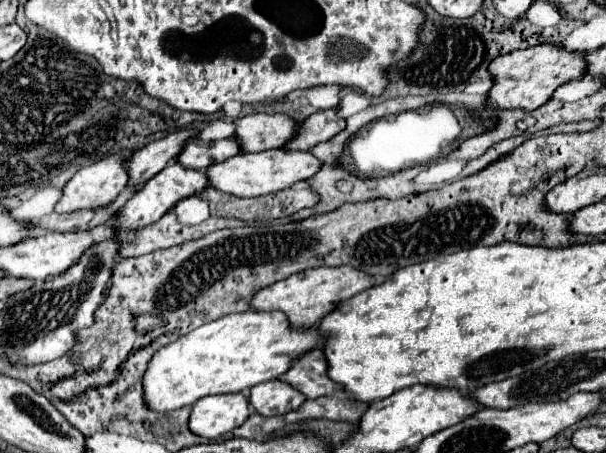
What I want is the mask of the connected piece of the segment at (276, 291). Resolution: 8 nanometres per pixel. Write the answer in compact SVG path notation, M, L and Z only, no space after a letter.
M351 265L341 267L313 267L305 269L301 273L295 273L293 277L287 277L283 281L277 281L265 289L261 289L253 297L253 309L255 311L283 311L293 327L317 327L325 315L329 315L341 301L353 297L359 291L365 291L369 287L377 285L375 277L367 275L361 269L355 269Z

